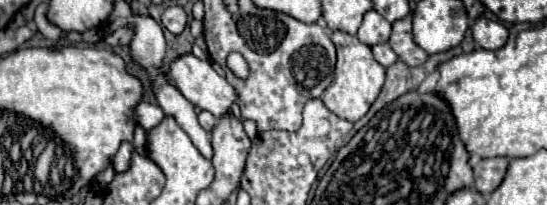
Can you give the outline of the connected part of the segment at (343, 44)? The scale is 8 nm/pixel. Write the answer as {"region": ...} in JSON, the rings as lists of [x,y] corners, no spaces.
{"region":[[[334,31],[332,35],[332,43],[336,45],[338,51],[338,63],[334,69],[334,81],[332,85],[324,91],[322,101],[324,105],[338,115],[340,119],[346,121],[358,121],[360,117],[364,117],[370,109],[370,105],[376,101],[376,97],[380,95],[380,89],[384,85],[384,75],[386,69],[372,57],[372,51],[368,45],[360,43],[354,35],[350,33],[342,33],[342,31]]]}

